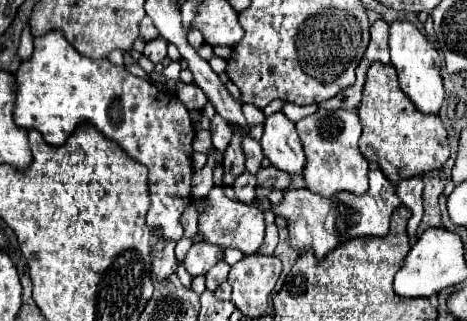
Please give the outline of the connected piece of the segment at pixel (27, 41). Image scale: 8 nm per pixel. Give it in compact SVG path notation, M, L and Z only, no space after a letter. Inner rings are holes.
M27 24L27 26L23 28L23 32L21 32L21 44L19 44L17 54L19 54L19 58L21 58L21 60L25 60L25 58L29 58L29 56L31 56L31 50L33 50L33 36L31 36L29 24Z

